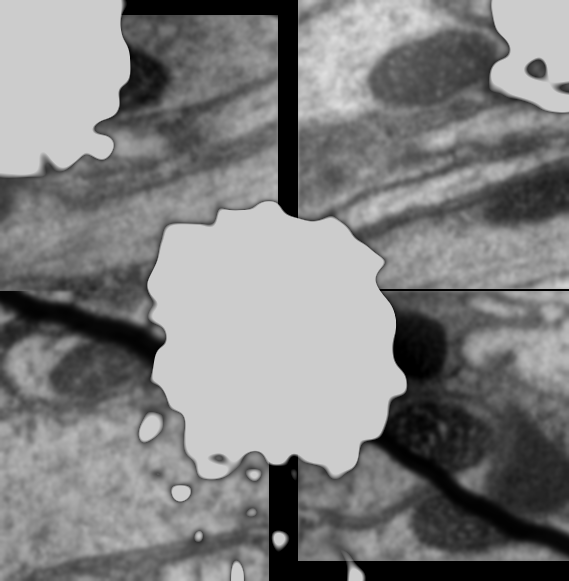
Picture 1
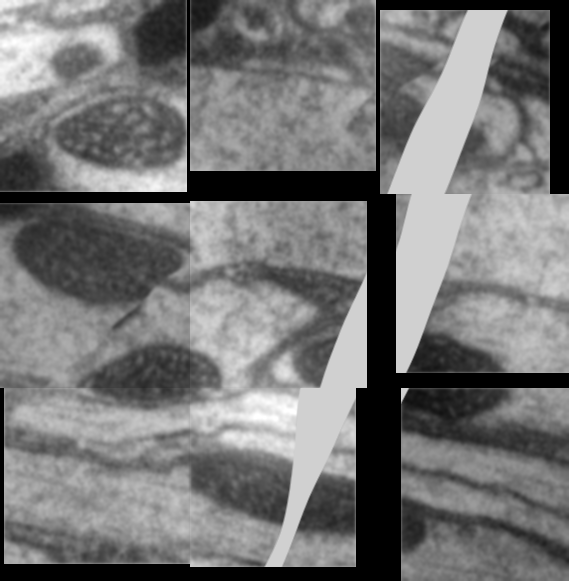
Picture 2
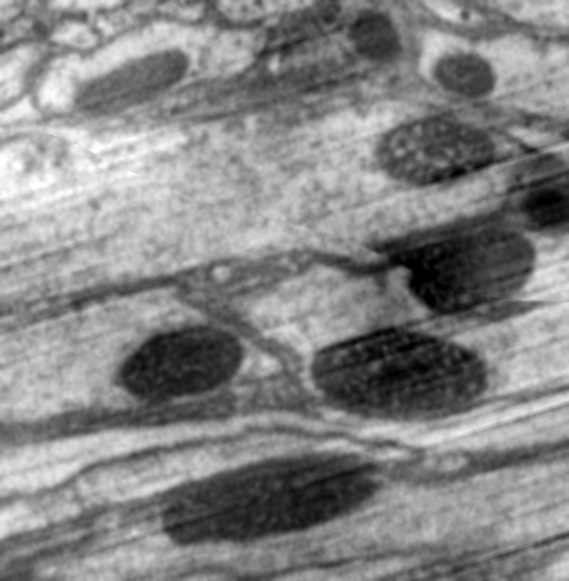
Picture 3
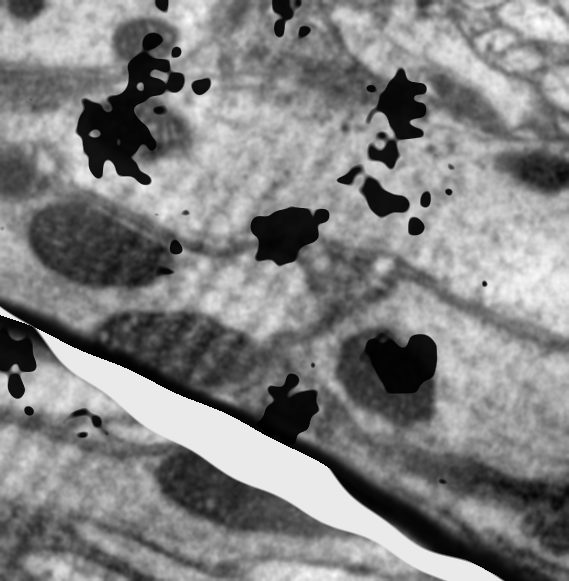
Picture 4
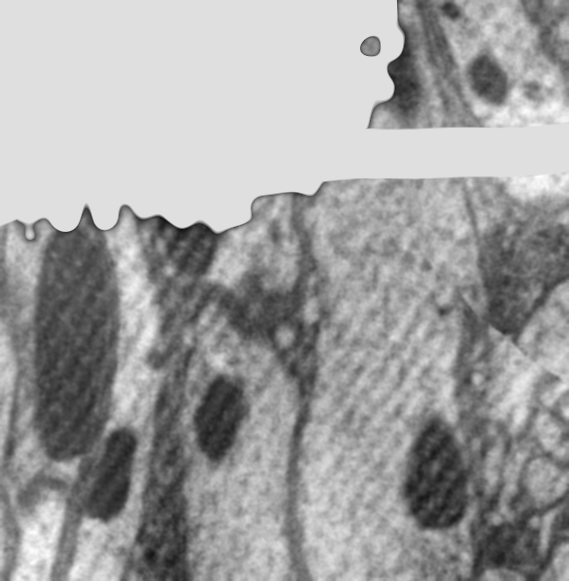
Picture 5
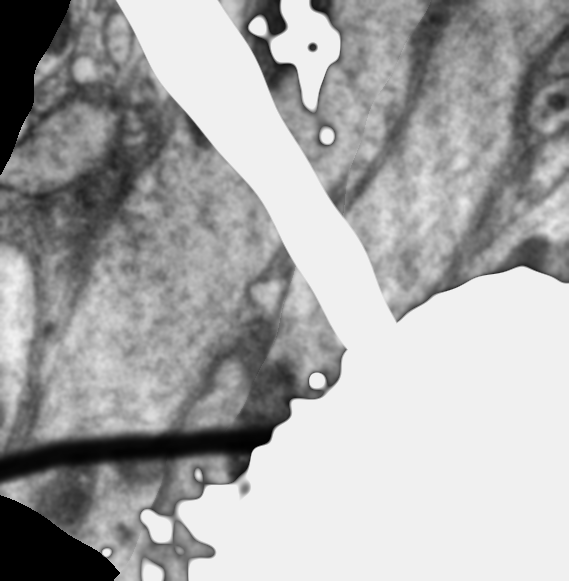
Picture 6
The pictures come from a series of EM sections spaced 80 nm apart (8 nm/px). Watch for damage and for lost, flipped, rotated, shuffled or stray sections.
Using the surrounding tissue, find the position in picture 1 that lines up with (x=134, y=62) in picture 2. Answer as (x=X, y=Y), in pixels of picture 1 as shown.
(x=433, y=362)

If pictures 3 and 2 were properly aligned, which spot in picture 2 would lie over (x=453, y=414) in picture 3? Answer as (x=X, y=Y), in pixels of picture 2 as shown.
(x=104, y=402)

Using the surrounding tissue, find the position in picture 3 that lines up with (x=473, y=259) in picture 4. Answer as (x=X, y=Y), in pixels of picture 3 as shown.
(x=132, y=254)

